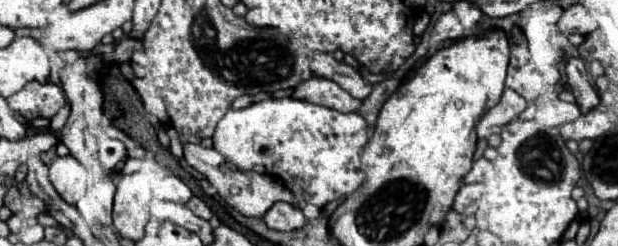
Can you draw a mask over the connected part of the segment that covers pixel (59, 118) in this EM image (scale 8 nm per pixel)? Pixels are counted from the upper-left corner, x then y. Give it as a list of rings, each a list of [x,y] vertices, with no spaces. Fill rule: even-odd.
[[[69,102],[53,116],[53,120],[51,120],[51,130],[61,130],[63,128],[63,124],[65,124],[65,120],[67,120],[67,116],[69,116],[69,112],[71,112],[71,108],[69,108]]]

